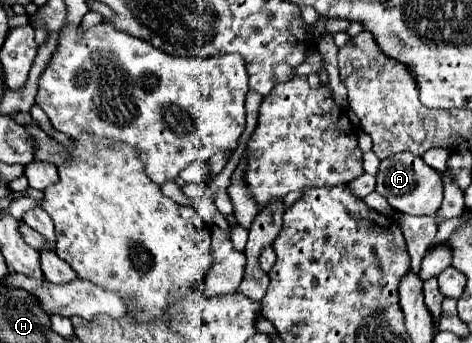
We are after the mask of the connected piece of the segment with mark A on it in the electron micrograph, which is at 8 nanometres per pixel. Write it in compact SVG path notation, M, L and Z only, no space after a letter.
M409 152L393 154L393 158L387 158L381 162L375 192L385 196L393 210L399 210L399 212L411 214L411 216L435 218L441 208L441 202L443 202L443 174L437 172L435 168L427 166L421 156L415 156Z

